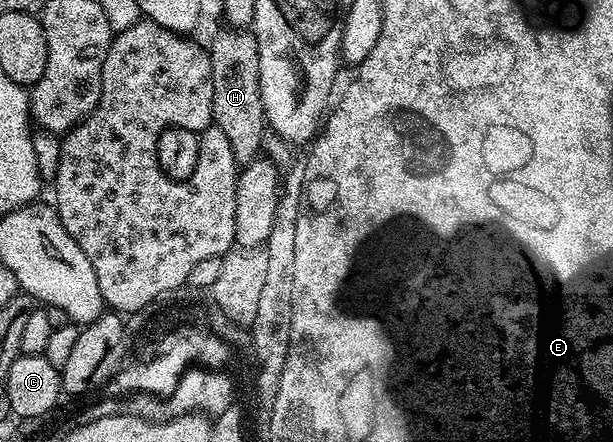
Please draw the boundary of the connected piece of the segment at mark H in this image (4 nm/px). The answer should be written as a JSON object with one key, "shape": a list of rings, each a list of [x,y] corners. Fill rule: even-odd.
{"shape":[[[222,27],[208,44],[212,67],[212,121],[228,138],[239,166],[259,156],[262,136],[268,133],[260,99],[260,55],[249,28]]]}

